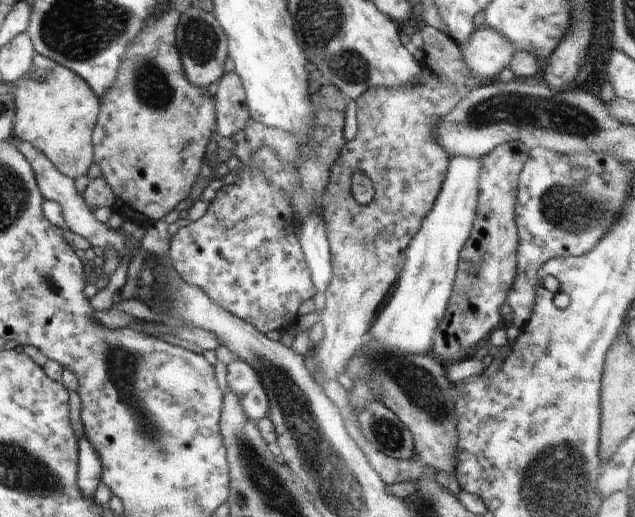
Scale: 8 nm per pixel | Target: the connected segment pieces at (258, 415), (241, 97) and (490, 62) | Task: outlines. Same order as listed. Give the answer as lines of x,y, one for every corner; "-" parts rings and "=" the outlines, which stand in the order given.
241,360
231,363
227,369
228,387
239,397
244,413
255,422
267,418
269,400
258,374
=
234,71
225,73
218,80
218,90
212,98
215,100
219,137
232,138
240,133
250,117
244,88
=
487,26
476,28
471,40
458,43
467,69
483,84
494,82
517,52
515,45
507,41
501,33

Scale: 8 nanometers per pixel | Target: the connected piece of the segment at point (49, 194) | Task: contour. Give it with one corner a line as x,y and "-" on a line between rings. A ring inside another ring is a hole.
13,140
16,142
17,150
32,164
33,171
36,172
37,184
41,196
45,201
55,201
60,204
66,227
70,233
82,236
91,247
100,247
103,249
113,248
116,253
124,252
124,234
123,231
111,231
104,224
98,222
88,206
84,203
83,196
75,188
75,180
68,176
62,175
52,162
48,161
39,151
28,142
22,140

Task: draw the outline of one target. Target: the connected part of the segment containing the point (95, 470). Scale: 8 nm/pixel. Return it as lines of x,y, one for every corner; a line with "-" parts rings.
86,436
77,440
78,444
78,473
76,486
84,494
86,500
92,500
102,477
102,462
98,452
92,448

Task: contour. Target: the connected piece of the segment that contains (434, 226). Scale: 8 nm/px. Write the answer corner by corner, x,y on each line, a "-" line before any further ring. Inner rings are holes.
455,155
449,161
440,193
420,230
410,240
397,283
365,338
370,340
367,349
371,353
431,354
432,336
446,312
460,250
470,237
475,222
480,174
480,159

